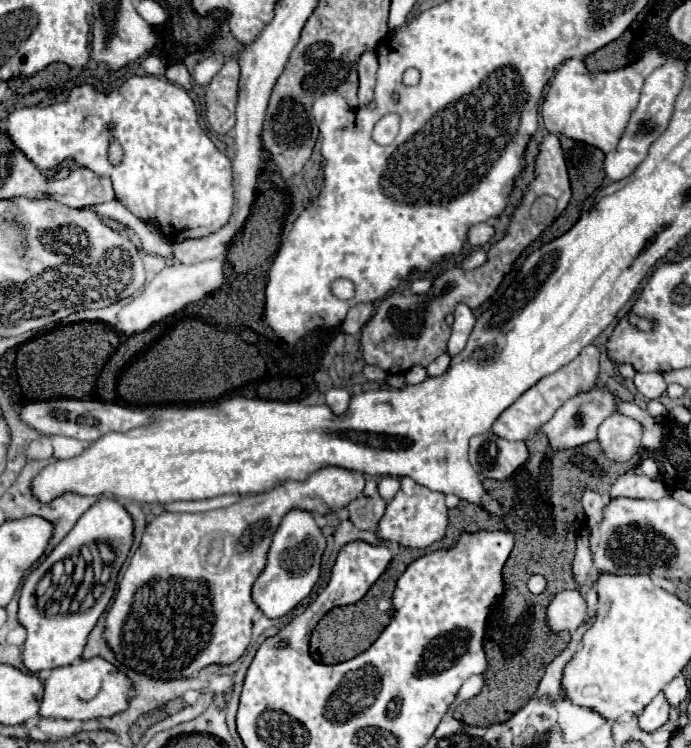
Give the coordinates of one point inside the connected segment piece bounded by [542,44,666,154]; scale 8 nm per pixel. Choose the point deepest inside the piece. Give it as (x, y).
(592, 107)

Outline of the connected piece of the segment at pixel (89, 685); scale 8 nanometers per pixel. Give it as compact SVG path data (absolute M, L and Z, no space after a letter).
M94 656L62 668L54 668L52 676L44 682L44 696L40 704L42 718L66 718L66 720L90 720L102 716L114 716L130 706L128 692L134 690L132 680L112 666L106 658Z

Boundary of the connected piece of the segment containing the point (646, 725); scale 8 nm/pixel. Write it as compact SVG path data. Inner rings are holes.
M660 692L642 712L640 716L640 728L646 732L654 732L658 730L666 720L668 720L668 712L670 712L670 704L664 696L664 692Z

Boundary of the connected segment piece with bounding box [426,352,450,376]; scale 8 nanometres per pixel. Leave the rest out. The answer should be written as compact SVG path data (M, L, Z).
M444 352L444 354L440 354L426 370L428 370L428 376L438 376L438 374L442 374L446 368L448 368L448 364L450 364L450 354L448 352Z

